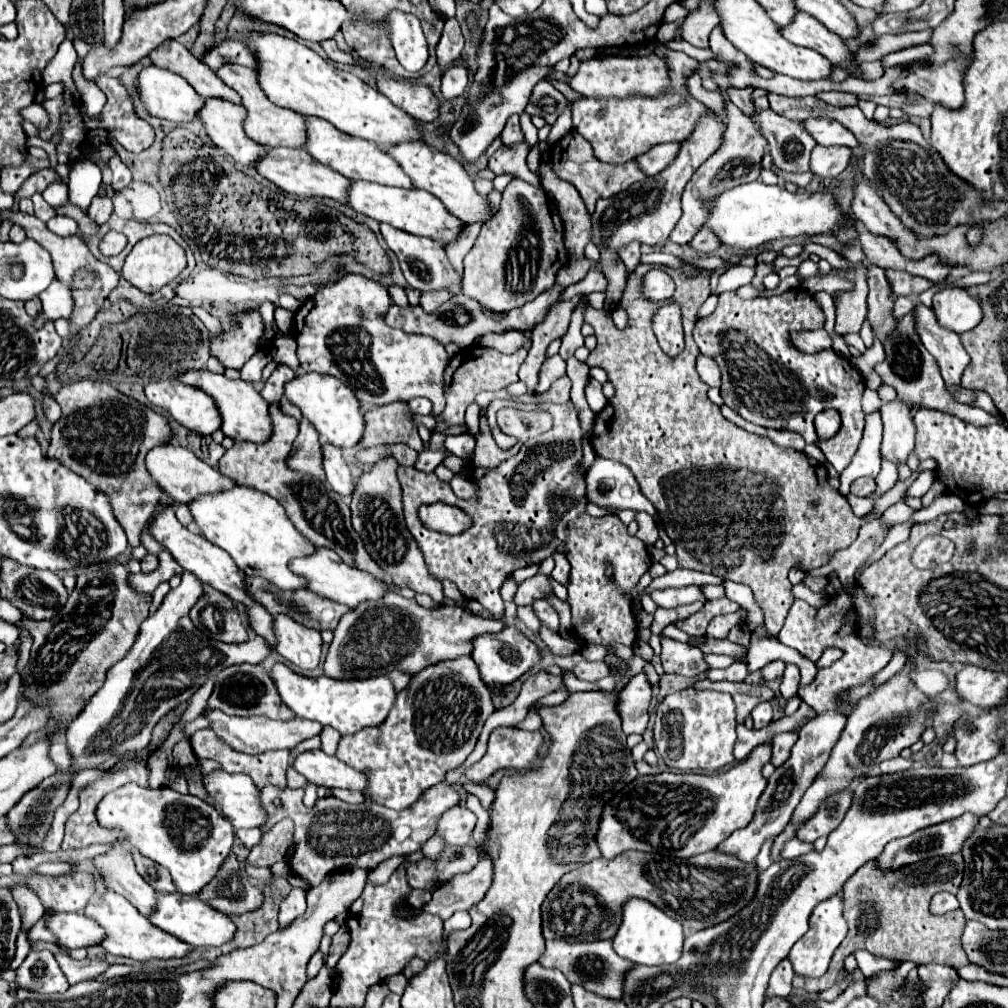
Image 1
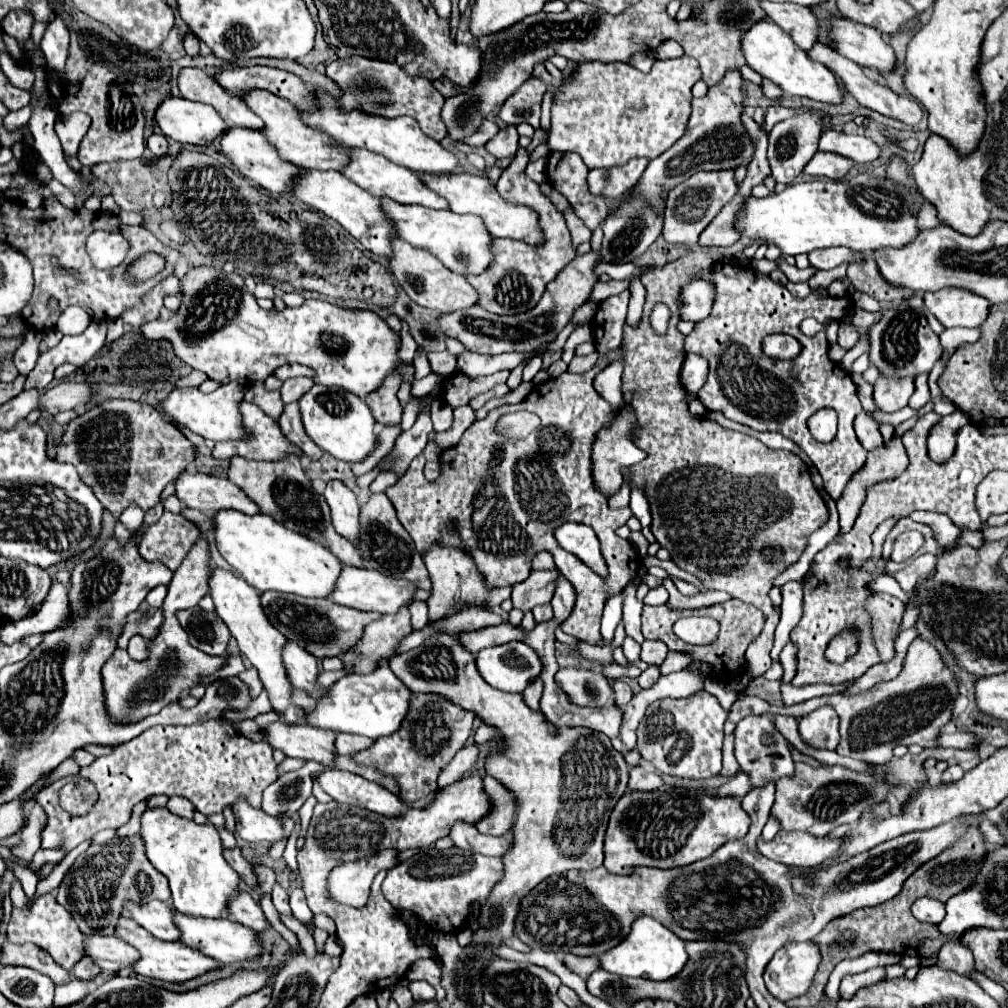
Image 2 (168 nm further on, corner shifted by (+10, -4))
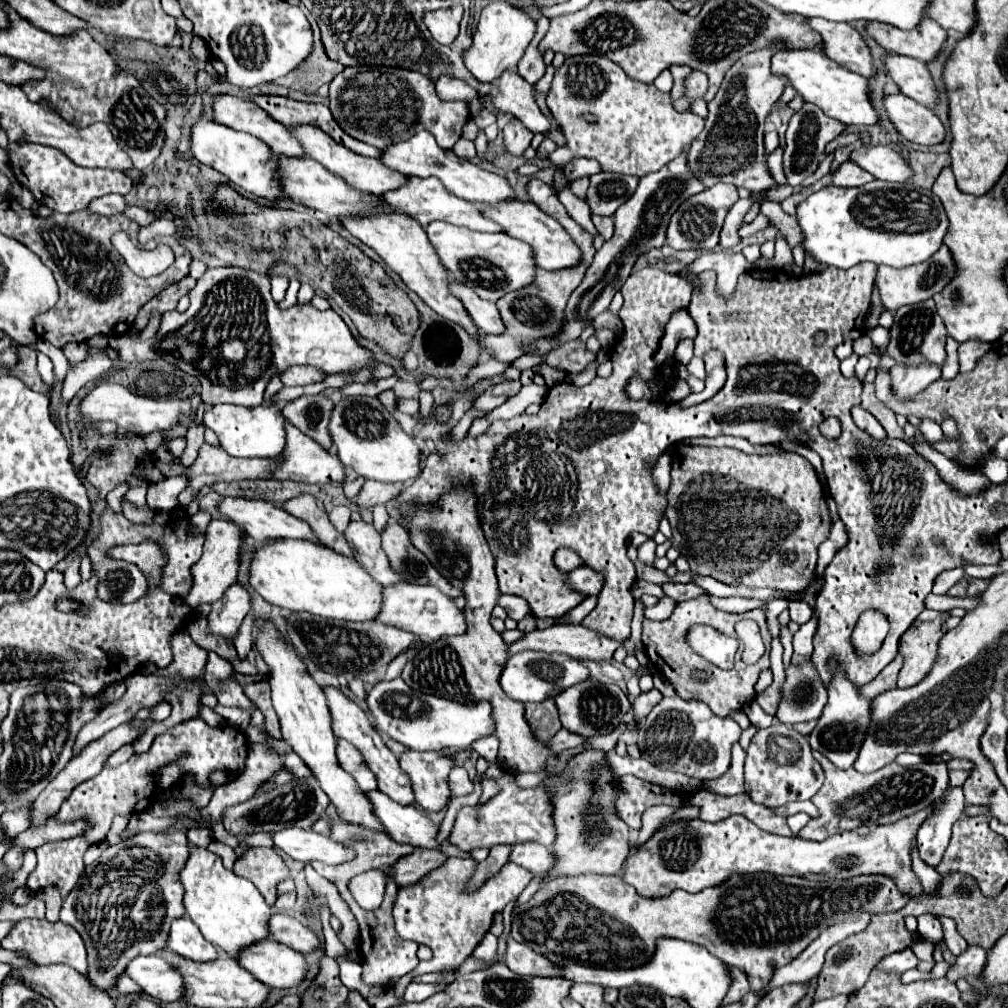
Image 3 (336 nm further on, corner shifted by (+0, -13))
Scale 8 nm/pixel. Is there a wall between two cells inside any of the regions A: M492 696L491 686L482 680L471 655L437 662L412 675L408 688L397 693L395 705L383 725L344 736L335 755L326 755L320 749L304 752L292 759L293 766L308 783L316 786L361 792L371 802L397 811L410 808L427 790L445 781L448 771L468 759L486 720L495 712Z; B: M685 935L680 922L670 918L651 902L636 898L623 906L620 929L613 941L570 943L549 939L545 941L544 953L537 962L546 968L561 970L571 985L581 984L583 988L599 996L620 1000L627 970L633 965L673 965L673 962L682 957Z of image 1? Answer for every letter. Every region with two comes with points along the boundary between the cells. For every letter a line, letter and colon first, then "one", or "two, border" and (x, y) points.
A: two, border (334, 755), (353, 768), (360, 770), (366, 776), (368, 797)
B: two, border (613, 941), (613, 949), (632, 965)

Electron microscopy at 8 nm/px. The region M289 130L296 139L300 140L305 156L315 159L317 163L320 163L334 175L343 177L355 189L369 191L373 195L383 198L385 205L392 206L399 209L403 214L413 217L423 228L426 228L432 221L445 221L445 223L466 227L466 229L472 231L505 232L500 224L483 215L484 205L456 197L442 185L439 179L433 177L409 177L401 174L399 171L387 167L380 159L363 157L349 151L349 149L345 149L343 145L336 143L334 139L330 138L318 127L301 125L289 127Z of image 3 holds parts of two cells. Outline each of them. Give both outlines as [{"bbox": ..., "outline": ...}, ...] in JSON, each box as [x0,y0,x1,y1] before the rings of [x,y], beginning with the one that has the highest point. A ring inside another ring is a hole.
[{"bbox":[289,125,409,198],"outline":[[[301,125],[289,127],[289,130],[294,134],[296,139],[300,140],[305,156],[315,159],[317,163],[320,163],[326,170],[334,173],[334,175],[343,177],[347,183],[355,189],[369,191],[370,193],[373,193],[373,195],[383,198],[385,193],[403,187],[405,182],[409,179],[409,176],[387,167],[380,159],[363,157],[357,153],[349,151],[349,149],[345,149],[343,145],[336,143],[334,139],[330,138],[318,127]]]},{"bbox":[383,177,505,233],"outline":[[[409,177],[403,187],[385,193],[383,200],[385,200],[385,205],[399,209],[403,214],[416,219],[423,228],[426,228],[432,221],[445,221],[445,223],[457,225],[458,227],[466,227],[466,229],[471,229],[472,231],[486,233],[505,232],[500,224],[483,215],[484,205],[456,197],[456,195],[450,193],[450,191],[442,185],[439,179],[433,177]]]}]

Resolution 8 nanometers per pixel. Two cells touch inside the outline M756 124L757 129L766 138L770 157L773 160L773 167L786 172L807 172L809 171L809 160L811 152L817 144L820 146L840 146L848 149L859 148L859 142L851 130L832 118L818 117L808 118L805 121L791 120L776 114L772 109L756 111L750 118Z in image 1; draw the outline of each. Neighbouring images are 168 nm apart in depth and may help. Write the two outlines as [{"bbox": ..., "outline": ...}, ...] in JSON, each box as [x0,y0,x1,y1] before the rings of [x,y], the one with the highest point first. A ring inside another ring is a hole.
[{"bbox":[750,109,817,172],"outline":[[[772,109],[756,111],[750,119],[766,138],[773,167],[786,172],[809,171],[811,152],[817,143],[801,121],[780,116]]]},{"bbox":[801,117,859,149],"outline":[[[818,117],[801,121],[820,146],[840,146],[848,149],[859,148],[859,142],[851,130],[832,118]]]}]

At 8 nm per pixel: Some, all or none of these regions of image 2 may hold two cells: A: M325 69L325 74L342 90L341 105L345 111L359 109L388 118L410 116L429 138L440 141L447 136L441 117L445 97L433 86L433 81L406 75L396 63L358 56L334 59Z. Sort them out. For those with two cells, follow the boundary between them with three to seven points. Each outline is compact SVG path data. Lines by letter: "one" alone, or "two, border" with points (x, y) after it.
A: one

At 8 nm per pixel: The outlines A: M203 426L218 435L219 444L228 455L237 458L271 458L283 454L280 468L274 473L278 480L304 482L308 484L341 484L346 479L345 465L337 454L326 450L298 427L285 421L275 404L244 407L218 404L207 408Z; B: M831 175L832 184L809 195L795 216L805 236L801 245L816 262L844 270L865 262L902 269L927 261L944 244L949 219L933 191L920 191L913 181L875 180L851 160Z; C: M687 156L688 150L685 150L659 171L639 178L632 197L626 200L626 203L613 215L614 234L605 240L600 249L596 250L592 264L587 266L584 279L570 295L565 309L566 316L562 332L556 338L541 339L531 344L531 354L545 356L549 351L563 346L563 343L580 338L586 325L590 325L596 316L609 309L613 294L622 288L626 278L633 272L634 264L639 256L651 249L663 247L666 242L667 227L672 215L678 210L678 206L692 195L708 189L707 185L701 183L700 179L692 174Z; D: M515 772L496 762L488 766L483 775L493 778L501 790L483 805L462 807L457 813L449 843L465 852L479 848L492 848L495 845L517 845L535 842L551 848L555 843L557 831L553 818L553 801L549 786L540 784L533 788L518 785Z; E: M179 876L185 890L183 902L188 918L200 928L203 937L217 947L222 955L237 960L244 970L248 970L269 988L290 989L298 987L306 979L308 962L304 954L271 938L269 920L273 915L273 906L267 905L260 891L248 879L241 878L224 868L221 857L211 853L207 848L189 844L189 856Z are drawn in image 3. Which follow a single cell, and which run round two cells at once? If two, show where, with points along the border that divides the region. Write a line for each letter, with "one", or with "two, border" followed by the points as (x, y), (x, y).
A: two, border (285, 421), (284, 433), (286, 435), (286, 442), (283, 453)
B: two, border (874, 180), (853, 187), (842, 187), (832, 184)
C: one
D: one
E: two, border (270, 938), (255, 942), (237, 960)

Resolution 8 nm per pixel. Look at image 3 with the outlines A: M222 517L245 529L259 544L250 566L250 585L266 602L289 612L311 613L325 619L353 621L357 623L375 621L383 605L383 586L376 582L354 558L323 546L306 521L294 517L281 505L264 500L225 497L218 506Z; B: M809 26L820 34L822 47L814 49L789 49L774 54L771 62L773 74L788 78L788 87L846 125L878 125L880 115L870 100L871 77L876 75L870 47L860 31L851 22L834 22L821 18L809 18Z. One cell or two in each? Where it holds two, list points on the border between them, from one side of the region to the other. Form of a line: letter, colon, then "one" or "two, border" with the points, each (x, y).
A: two, border (259, 546), (279, 538), (309, 540), (316, 545), (322, 546)
B: two, border (821, 47), (822, 51), (833, 61), (868, 78)

